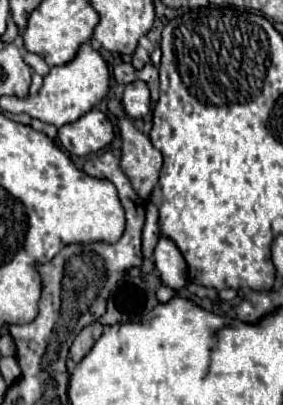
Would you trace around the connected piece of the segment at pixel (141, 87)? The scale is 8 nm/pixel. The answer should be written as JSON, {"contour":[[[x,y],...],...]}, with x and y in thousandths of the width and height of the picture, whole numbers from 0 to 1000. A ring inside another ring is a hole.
{"contour":[[[473,200],[452,205],[431,235],[431,259],[452,289],[466,294],[502,294],[530,279],[530,220],[509,200]]]}

